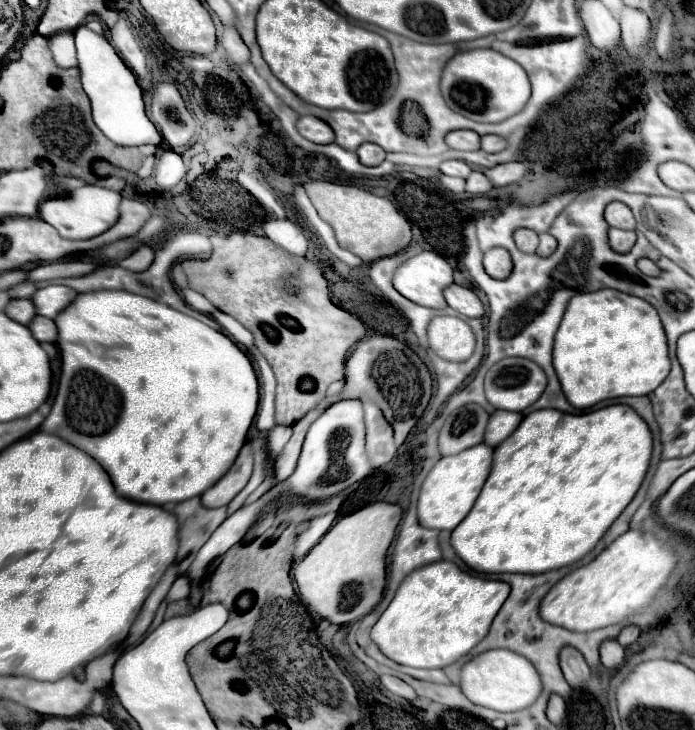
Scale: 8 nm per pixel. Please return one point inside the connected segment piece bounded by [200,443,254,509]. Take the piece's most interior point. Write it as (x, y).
(223, 492)

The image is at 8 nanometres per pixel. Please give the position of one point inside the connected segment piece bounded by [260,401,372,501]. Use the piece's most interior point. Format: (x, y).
(326, 467)

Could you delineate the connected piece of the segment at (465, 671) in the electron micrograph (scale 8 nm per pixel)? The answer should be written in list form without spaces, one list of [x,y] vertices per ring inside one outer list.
[[[492,649],[492,651],[484,651],[484,653],[476,655],[462,667],[460,675],[462,675],[460,691],[474,705],[494,709],[500,713],[520,711],[520,709],[530,707],[542,691],[540,675],[534,669],[534,665],[526,657],[522,657],[514,651],[508,651],[508,649]]]

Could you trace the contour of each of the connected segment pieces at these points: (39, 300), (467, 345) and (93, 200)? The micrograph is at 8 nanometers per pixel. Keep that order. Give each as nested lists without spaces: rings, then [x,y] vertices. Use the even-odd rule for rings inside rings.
[[[48,285],[44,289],[38,289],[30,297],[30,301],[34,303],[38,315],[48,317],[48,319],[54,319],[64,307],[68,307],[72,303],[72,299],[76,295],[78,293],[74,289],[70,289],[70,287],[64,287],[64,285]]]
[[[434,317],[428,327],[430,349],[446,361],[466,361],[474,353],[474,333],[460,317]]]
[[[82,185],[68,193],[68,197],[52,197],[40,203],[40,217],[50,223],[66,239],[92,239],[108,231],[118,221],[118,203],[122,195],[98,185]]]

